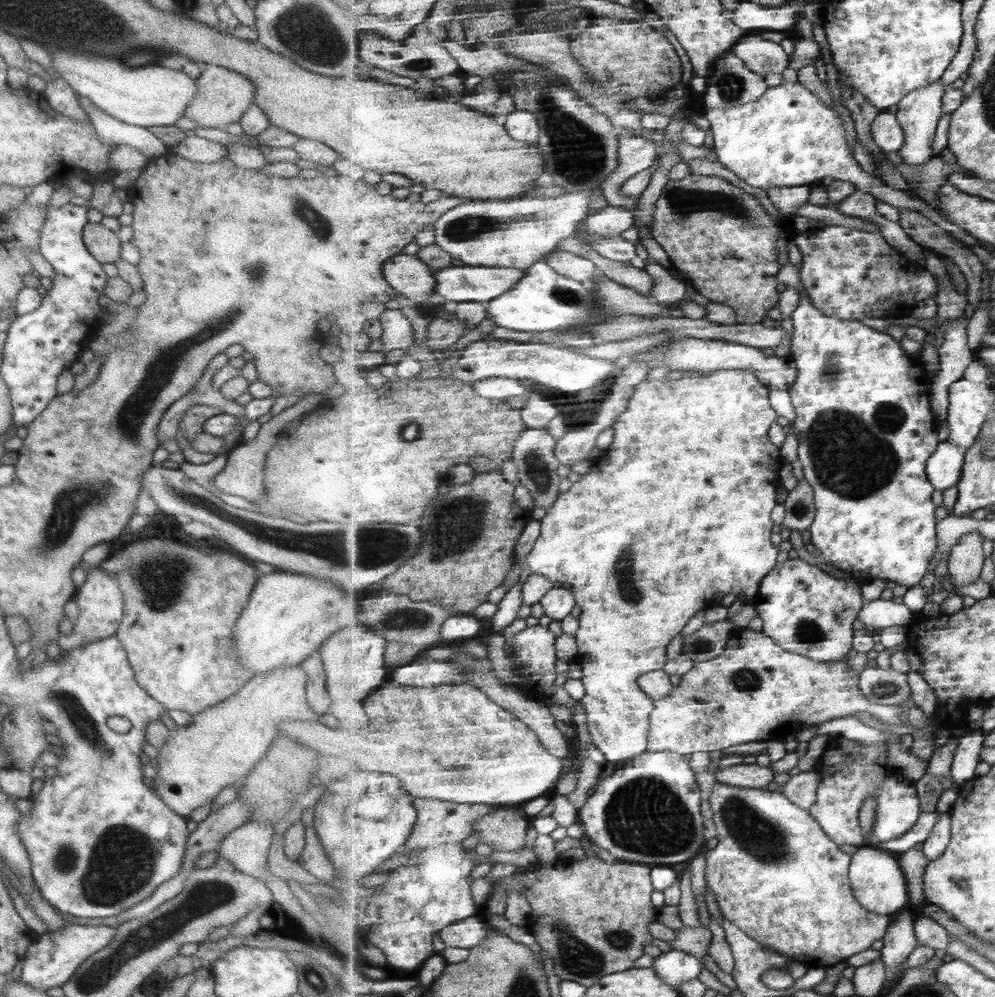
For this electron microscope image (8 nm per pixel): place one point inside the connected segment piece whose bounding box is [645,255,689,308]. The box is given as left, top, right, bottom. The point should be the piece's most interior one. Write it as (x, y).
(669, 291)

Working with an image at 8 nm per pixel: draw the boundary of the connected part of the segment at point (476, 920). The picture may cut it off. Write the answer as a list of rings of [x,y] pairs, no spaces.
[[[476,916],[446,927],[440,932],[440,935],[448,947],[472,950],[487,939],[487,932],[490,930],[489,925],[487,918]]]

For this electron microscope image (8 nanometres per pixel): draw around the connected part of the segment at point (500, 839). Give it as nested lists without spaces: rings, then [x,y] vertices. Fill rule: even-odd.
[[[509,806],[500,807],[476,821],[474,833],[494,850],[514,852],[526,848],[526,834],[532,820],[524,811],[518,812]]]

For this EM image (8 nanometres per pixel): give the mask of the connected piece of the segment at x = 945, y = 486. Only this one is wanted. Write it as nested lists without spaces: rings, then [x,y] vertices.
[[[950,440],[940,443],[935,455],[928,461],[930,480],[938,490],[948,490],[962,482],[969,450]]]

